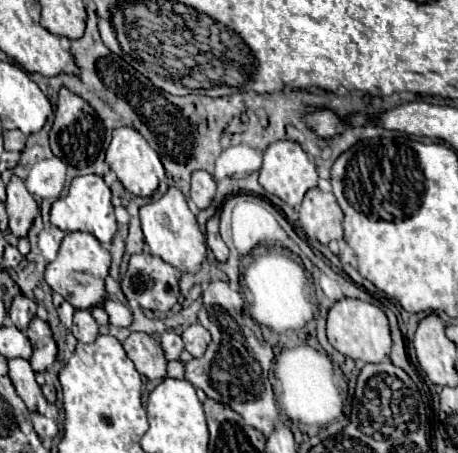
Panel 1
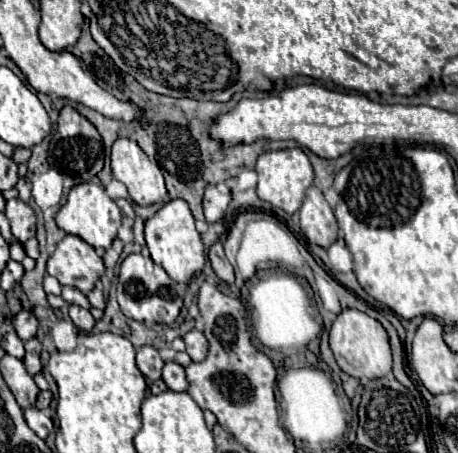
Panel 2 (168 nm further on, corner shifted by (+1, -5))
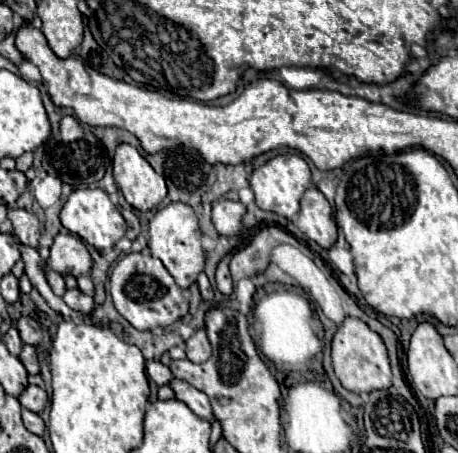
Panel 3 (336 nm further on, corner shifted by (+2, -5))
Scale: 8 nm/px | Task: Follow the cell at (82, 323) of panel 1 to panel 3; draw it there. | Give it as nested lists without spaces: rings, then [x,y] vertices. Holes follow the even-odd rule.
[[[67,288],[63,294],[63,300],[69,308],[83,312],[83,314],[91,314],[93,312],[93,298],[83,294],[79,288]]]

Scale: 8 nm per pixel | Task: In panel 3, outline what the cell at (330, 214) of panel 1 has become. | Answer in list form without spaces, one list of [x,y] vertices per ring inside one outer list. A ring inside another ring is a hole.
[[[315,186],[307,188],[301,198],[297,228],[311,240],[315,240],[321,248],[331,248],[337,242],[337,224],[333,220],[333,208]]]

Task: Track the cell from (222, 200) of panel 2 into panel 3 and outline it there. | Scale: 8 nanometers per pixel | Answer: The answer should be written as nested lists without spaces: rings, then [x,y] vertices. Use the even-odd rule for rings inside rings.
[[[219,200],[219,202],[215,202],[213,222],[215,222],[217,232],[223,234],[223,236],[237,236],[237,234],[241,234],[245,212],[247,212],[247,208],[241,202],[233,202],[233,200]]]

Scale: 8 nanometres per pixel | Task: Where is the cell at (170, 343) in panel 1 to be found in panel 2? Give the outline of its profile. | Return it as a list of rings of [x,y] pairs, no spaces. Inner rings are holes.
[[[174,360],[166,362],[164,368],[162,368],[162,380],[166,382],[166,386],[170,390],[176,390],[176,392],[182,392],[186,390],[186,378],[184,378],[184,368],[180,364],[176,364]]]

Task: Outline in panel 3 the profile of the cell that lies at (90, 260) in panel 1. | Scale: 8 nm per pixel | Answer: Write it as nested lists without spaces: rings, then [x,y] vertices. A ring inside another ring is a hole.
[[[57,234],[51,246],[51,256],[47,260],[49,268],[61,276],[79,276],[91,270],[93,260],[81,238],[73,234]]]

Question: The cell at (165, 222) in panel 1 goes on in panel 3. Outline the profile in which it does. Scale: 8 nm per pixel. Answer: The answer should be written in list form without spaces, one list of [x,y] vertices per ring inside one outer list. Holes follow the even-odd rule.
[[[171,202],[151,218],[149,250],[163,262],[179,288],[187,290],[197,280],[197,274],[203,272],[205,266],[205,252],[201,248],[201,230],[191,206],[183,206],[183,202]]]

